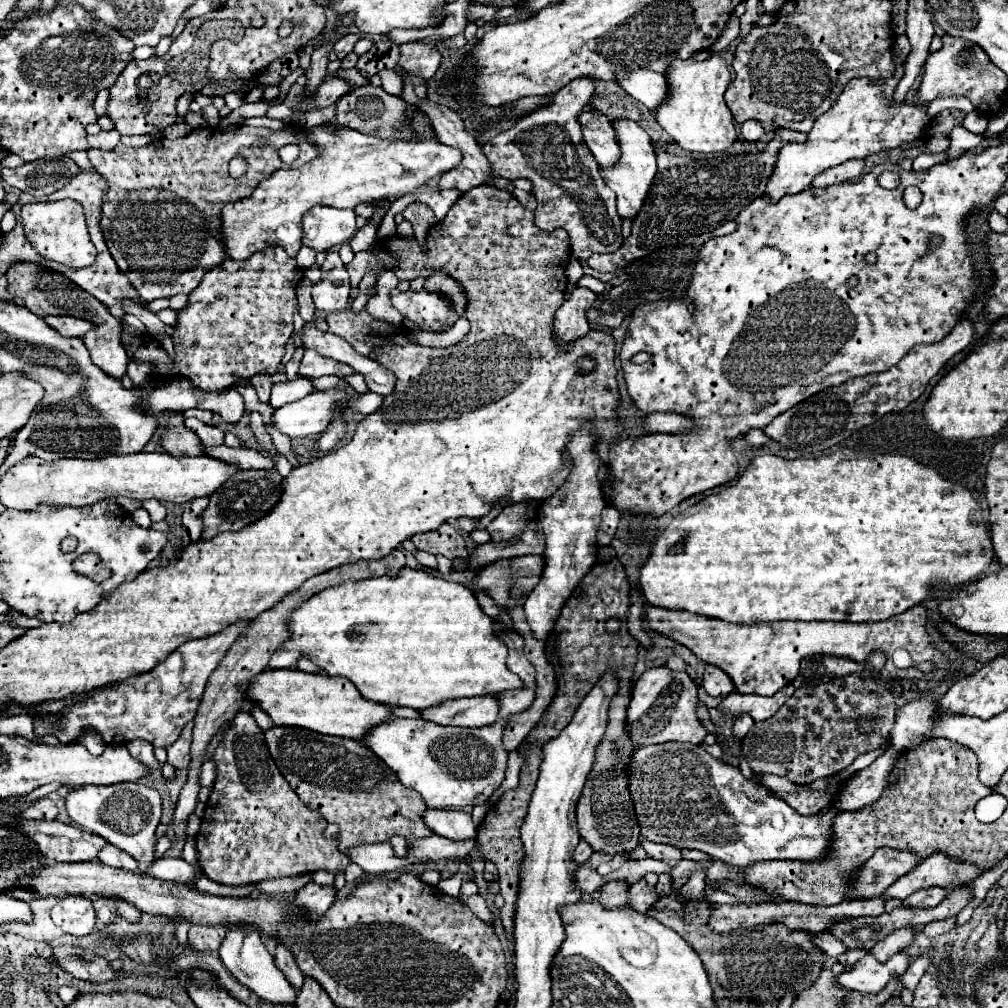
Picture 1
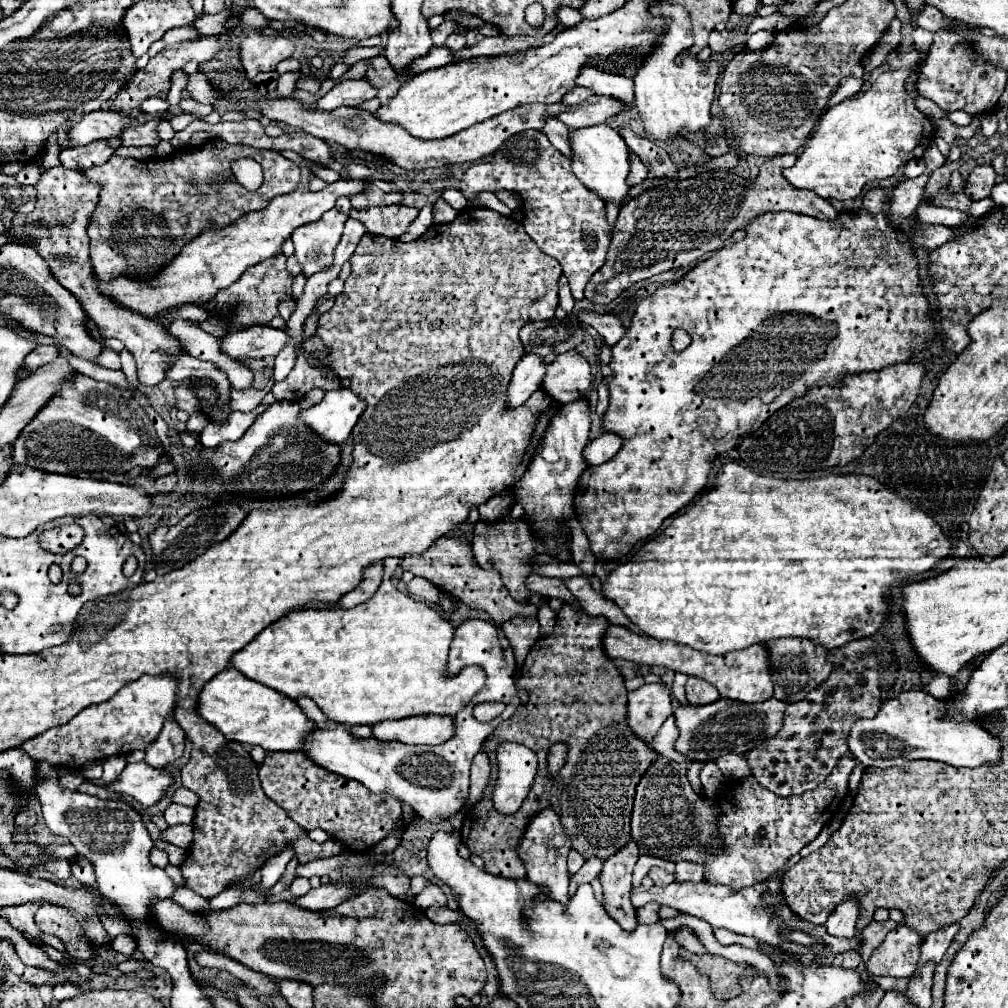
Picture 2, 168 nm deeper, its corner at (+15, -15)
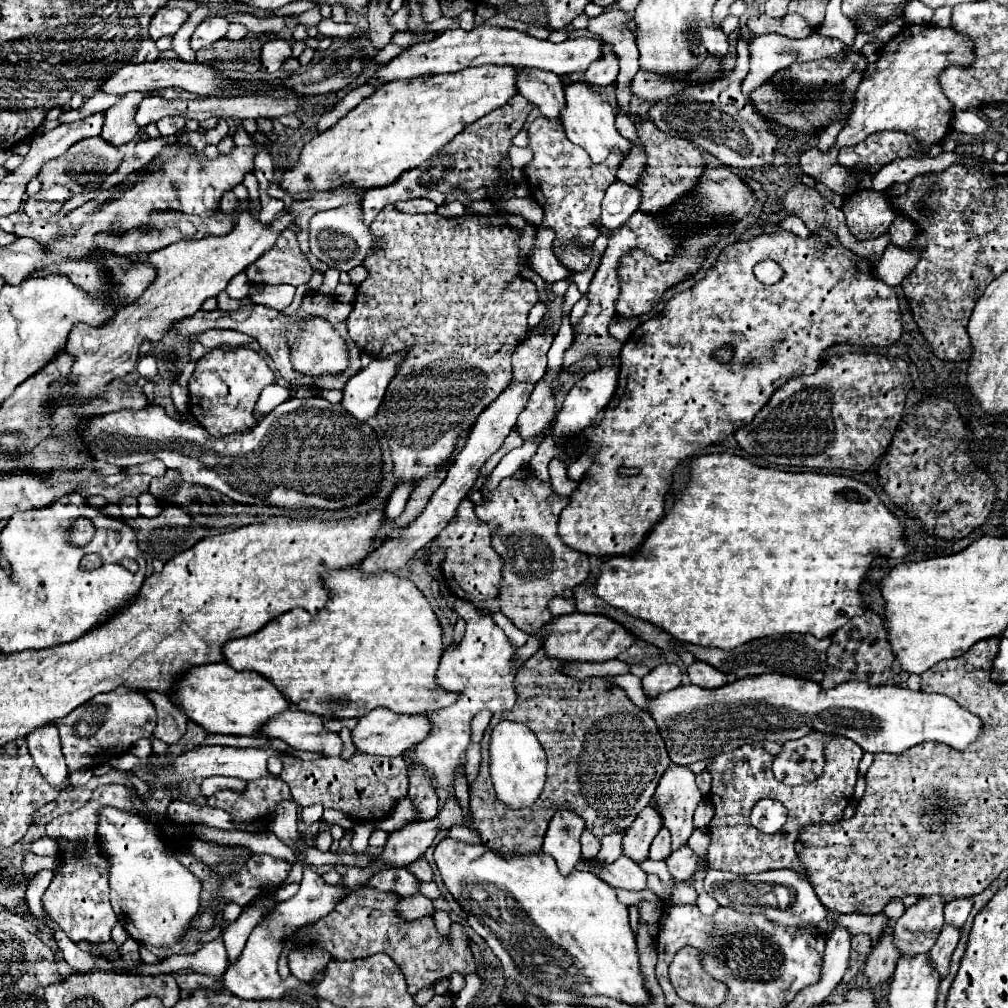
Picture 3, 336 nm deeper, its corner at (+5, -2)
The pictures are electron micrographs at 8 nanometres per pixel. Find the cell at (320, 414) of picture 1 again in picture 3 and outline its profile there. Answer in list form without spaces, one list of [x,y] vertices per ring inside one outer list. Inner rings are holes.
[[[405,351],[391,355],[387,361],[371,361],[359,375],[349,379],[345,391],[345,397],[341,405],[355,415],[355,419],[371,419],[377,415],[381,401],[385,397],[387,385],[397,375],[397,369],[401,361],[405,359]]]

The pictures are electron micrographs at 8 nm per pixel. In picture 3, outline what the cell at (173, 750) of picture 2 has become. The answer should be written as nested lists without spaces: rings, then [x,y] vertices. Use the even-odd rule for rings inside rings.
[[[145,691],[145,697],[155,705],[155,711],[157,711],[157,727],[153,735],[165,741],[167,745],[177,743],[187,729],[185,713],[179,707],[175,707],[165,693]]]

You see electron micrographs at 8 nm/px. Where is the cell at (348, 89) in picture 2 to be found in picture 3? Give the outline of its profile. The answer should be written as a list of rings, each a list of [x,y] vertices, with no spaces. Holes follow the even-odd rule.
[[[475,25],[471,31],[463,31],[463,29],[445,31],[429,43],[413,45],[393,61],[383,65],[377,73],[379,79],[387,83],[393,79],[411,79],[411,77],[433,75],[433,73],[457,73],[467,67],[493,63],[493,65],[511,65],[511,67],[537,67],[557,75],[571,75],[577,71],[585,71],[599,57],[601,57],[601,41],[595,39],[581,37],[581,39],[567,39],[563,43],[551,43],[551,41],[535,39],[517,29]]]

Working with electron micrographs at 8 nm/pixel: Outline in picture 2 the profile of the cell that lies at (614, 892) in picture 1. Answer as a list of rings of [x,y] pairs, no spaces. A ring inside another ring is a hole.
[[[629,842],[621,852],[605,860],[601,870],[601,886],[603,886],[603,908],[605,912],[619,922],[625,930],[637,926],[635,910],[629,900],[631,888],[631,872],[639,858],[637,844]]]

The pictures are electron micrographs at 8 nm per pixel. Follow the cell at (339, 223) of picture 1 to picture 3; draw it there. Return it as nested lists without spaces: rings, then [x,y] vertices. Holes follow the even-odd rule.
[[[347,203],[343,207],[321,211],[311,219],[311,253],[337,271],[351,271],[357,265],[363,265],[367,255],[375,249],[383,249],[383,239],[375,237],[369,227],[363,223],[363,209],[359,203]]]

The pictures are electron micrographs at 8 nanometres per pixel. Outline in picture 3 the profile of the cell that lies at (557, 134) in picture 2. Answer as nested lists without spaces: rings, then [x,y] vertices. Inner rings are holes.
[[[519,67],[517,89],[531,99],[543,117],[559,121],[563,109],[563,83],[559,75],[535,67]]]

